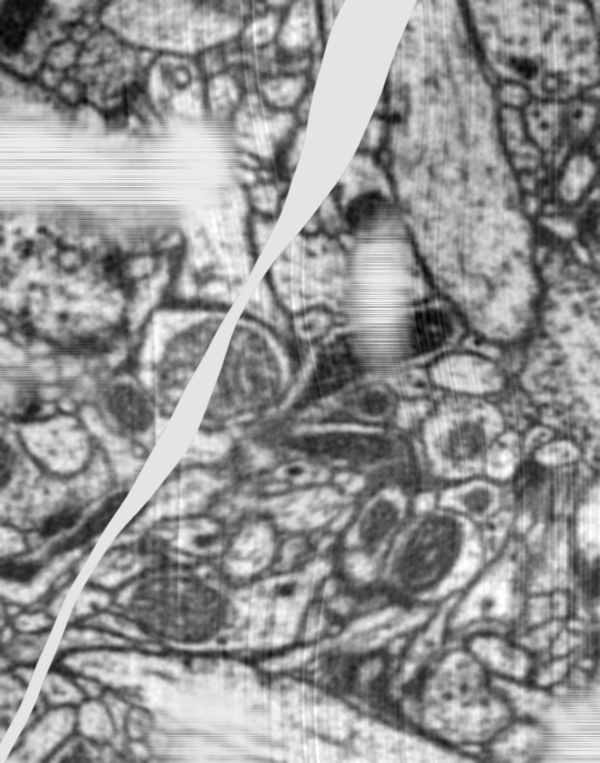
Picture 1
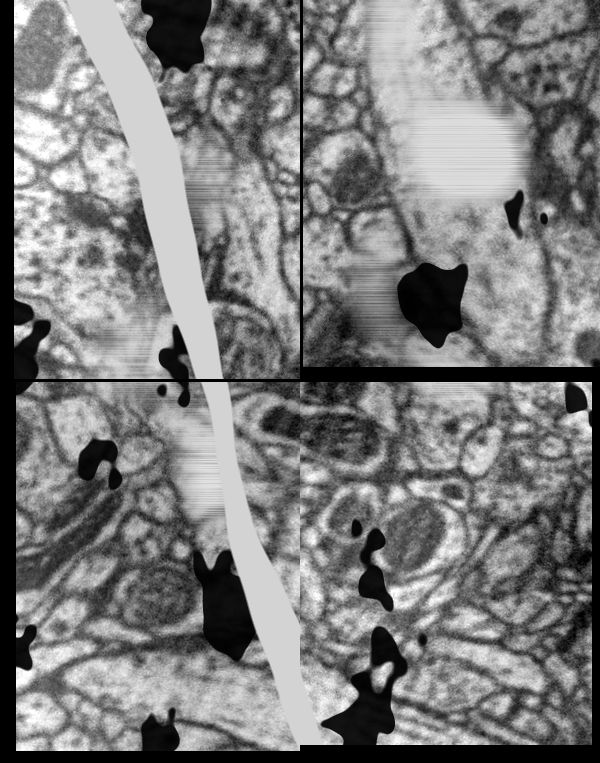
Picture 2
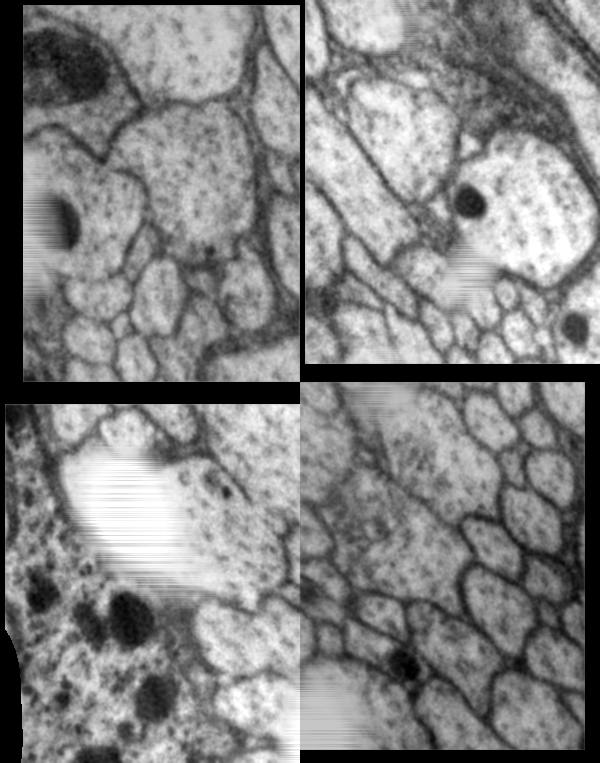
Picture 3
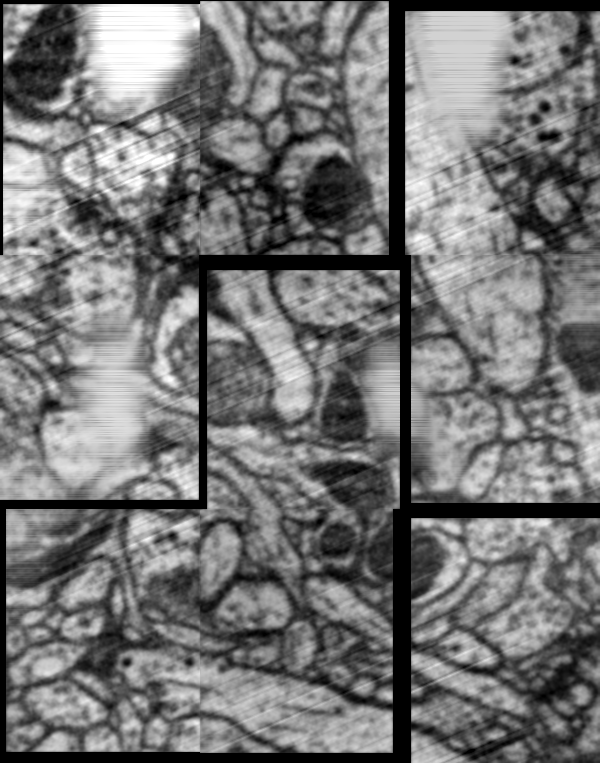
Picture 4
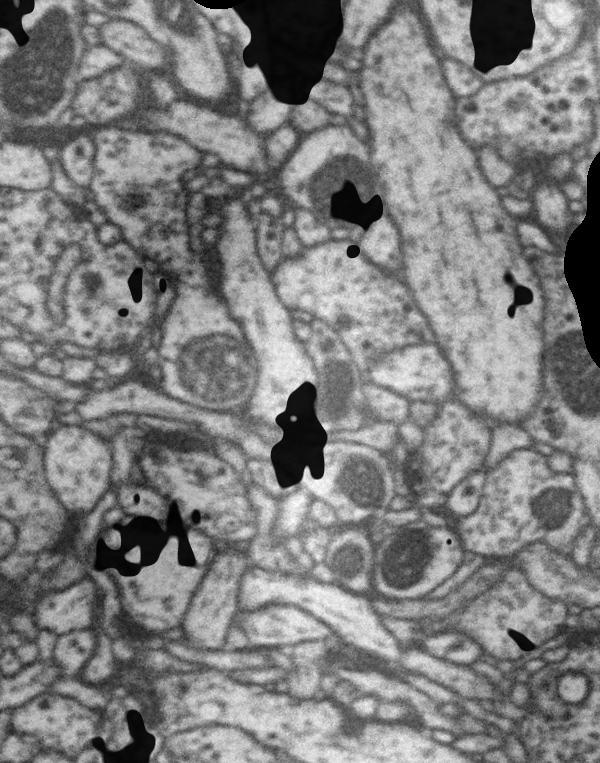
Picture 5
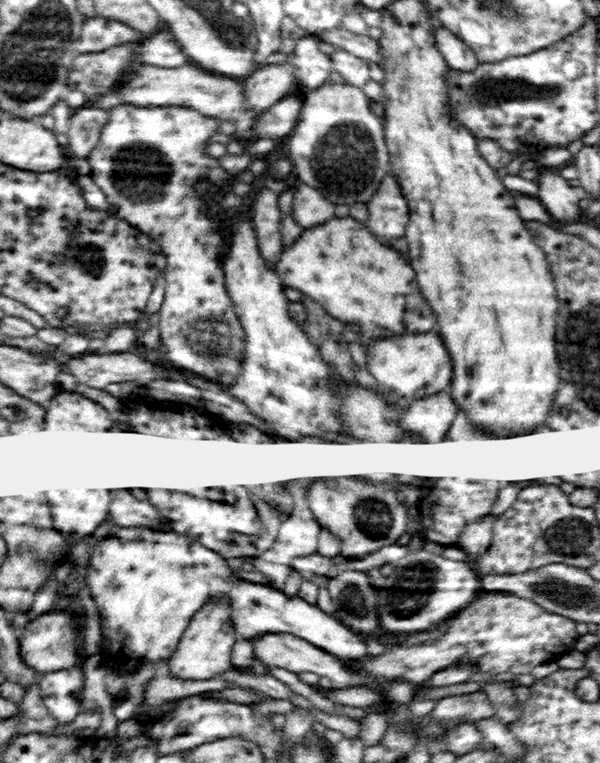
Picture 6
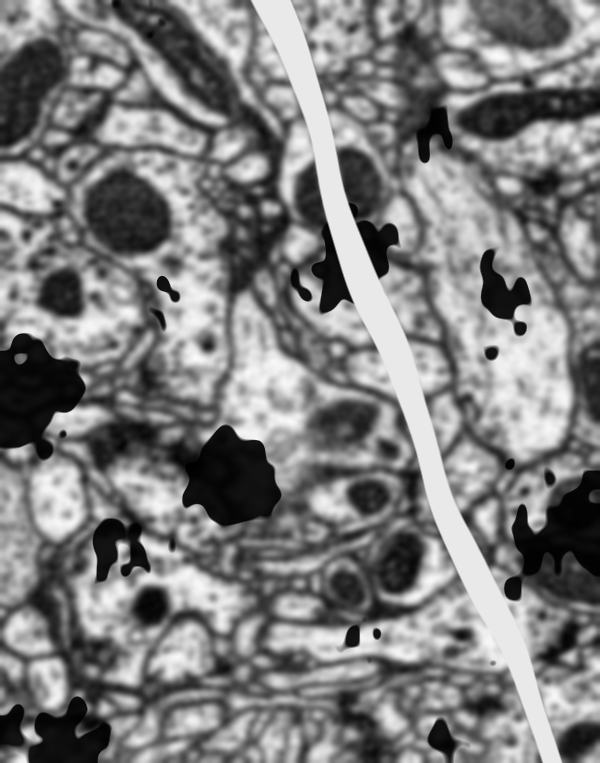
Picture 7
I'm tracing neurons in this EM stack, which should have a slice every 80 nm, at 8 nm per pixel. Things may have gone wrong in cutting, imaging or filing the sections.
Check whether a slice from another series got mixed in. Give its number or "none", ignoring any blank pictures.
3

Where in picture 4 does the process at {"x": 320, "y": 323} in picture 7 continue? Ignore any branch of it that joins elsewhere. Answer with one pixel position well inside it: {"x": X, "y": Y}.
{"x": 330, "y": 291}

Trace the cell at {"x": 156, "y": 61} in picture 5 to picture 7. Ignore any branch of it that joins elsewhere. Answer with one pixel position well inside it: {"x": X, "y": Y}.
{"x": 101, "y": 44}

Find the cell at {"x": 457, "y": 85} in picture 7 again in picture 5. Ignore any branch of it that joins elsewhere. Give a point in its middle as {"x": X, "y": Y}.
{"x": 462, "y": 80}

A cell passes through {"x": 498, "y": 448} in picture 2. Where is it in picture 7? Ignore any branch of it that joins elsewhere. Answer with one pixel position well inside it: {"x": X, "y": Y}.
{"x": 486, "y": 515}

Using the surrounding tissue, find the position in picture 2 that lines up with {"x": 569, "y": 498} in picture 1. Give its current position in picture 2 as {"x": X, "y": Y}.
{"x": 549, "y": 490}

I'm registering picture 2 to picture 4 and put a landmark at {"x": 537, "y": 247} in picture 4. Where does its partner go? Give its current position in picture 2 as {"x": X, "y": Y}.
{"x": 556, "y": 224}

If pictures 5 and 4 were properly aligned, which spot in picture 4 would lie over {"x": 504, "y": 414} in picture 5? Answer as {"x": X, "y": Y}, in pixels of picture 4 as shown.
{"x": 515, "y": 407}

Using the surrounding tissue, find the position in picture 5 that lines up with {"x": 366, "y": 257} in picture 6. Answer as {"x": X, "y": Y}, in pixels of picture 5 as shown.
{"x": 363, "y": 277}

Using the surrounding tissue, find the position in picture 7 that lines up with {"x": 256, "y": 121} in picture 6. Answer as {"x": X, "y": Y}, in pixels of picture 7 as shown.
{"x": 235, "y": 162}

